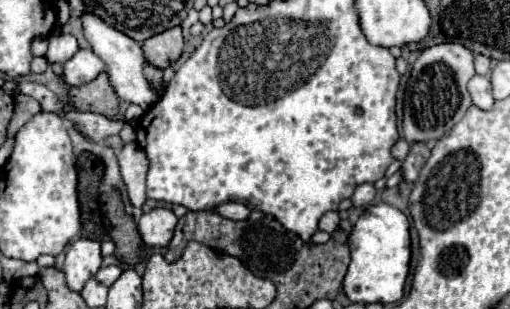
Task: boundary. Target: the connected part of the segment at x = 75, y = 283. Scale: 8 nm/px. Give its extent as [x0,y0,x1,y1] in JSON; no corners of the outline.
[64,238,102,292]

